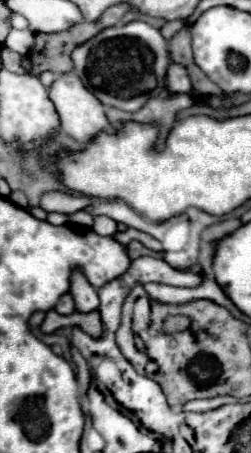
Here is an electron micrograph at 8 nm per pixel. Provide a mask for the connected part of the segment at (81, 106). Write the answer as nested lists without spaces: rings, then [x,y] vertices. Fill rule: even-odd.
[[[64,73],[54,81],[50,87],[50,99],[54,101],[54,105],[60,113],[62,131],[68,133],[70,137],[74,137],[76,141],[84,143],[84,145],[88,145],[100,131],[108,131],[108,133],[116,131],[106,117],[106,107],[98,101],[98,97],[94,97],[94,93],[90,93],[82,85],[82,81],[76,73]]]

